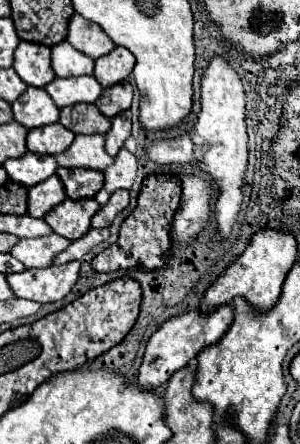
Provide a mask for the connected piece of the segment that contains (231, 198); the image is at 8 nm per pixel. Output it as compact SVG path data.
M223 57L211 59L209 67L203 73L201 81L201 113L197 117L197 123L191 133L179 137L179 139L169 139L169 141L155 141L149 149L147 155L153 163L157 165L193 165L215 181L219 189L219 197L215 203L215 243L225 241L233 225L237 221L241 201L243 201L243 177L247 171L247 131L245 131L245 93L241 79L229 67Z

